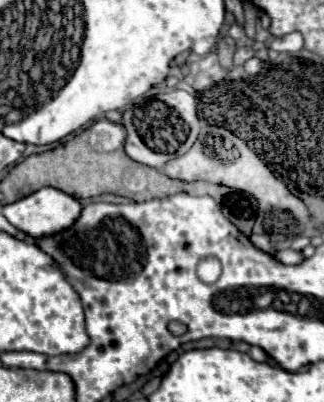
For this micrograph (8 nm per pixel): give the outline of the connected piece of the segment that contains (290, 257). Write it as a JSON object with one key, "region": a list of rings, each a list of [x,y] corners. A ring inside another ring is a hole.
{"region":[[[283,249],[283,251],[277,251],[275,253],[275,259],[285,263],[285,265],[299,265],[305,257],[301,251],[293,251],[293,249]]]}

